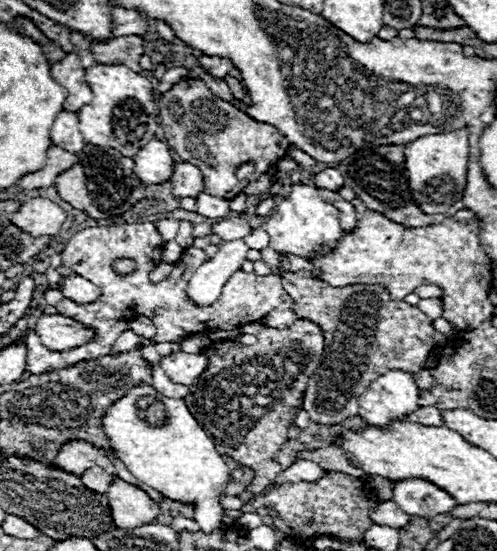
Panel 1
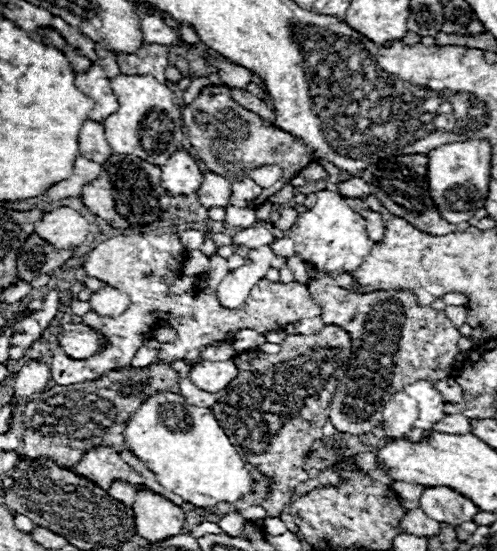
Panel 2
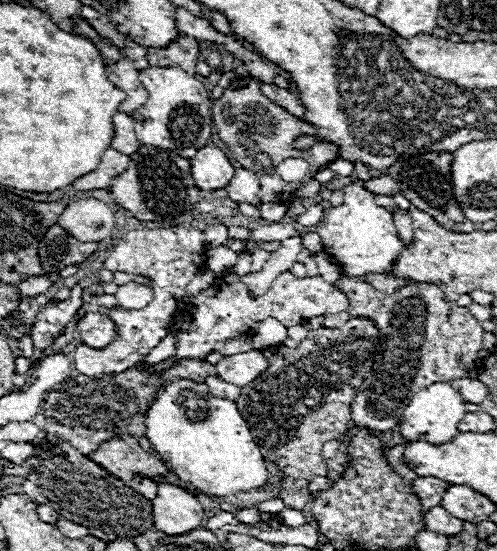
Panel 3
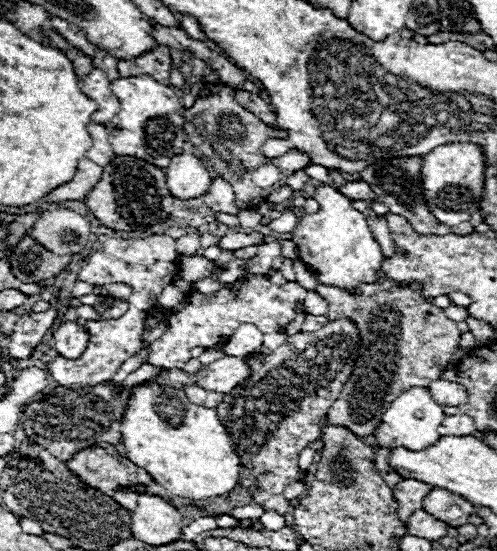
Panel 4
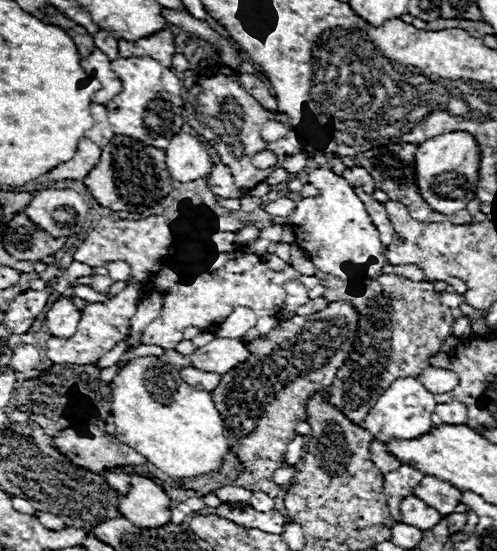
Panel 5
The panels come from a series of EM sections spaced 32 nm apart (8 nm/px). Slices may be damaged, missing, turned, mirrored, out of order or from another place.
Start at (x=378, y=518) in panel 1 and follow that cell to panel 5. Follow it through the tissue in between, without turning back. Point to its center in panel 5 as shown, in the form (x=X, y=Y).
(x=415, y=513)

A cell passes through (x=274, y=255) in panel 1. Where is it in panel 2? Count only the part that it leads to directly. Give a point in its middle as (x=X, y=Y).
(x=299, y=268)

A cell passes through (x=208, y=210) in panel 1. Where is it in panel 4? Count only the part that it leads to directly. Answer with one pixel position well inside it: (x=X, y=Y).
(x=249, y=219)

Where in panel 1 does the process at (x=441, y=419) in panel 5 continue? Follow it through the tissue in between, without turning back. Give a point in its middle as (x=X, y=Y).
(x=426, y=416)

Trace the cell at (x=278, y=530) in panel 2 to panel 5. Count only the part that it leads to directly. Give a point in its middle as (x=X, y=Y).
(x=261, y=502)

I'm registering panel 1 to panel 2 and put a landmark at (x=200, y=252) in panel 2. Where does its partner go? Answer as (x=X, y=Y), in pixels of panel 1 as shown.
(x=175, y=244)

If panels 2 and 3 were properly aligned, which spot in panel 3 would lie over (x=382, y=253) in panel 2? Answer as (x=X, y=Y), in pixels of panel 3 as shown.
(x=407, y=249)

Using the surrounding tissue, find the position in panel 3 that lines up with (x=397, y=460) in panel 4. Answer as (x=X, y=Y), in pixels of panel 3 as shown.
(x=418, y=457)

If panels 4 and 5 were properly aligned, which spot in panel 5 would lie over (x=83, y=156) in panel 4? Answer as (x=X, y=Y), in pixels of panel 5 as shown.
(x=82, y=134)

